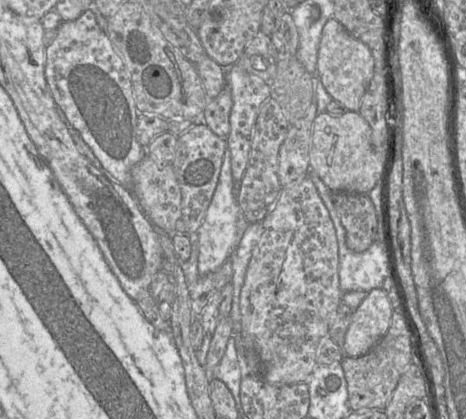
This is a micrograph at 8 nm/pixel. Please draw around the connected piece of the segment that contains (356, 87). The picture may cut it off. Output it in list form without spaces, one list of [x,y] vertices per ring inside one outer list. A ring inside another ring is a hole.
[[[335,18],[323,27],[317,56],[316,75],[331,98],[348,111],[357,111],[373,77],[374,58],[369,48],[354,38]]]

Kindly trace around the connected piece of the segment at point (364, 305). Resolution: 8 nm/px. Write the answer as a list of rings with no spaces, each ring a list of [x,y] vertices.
[[[375,288],[368,292],[352,315],[342,348],[344,354],[358,357],[372,350],[387,333],[393,312],[385,290]]]

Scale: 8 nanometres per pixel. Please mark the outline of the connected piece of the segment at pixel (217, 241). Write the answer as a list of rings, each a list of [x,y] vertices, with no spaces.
[[[227,149],[224,154],[219,181],[206,211],[205,218],[196,234],[190,236],[191,247],[192,239],[196,239],[199,247],[198,272],[200,277],[218,270],[231,257],[250,224],[242,213],[237,197],[234,194],[233,186],[231,155]]]

